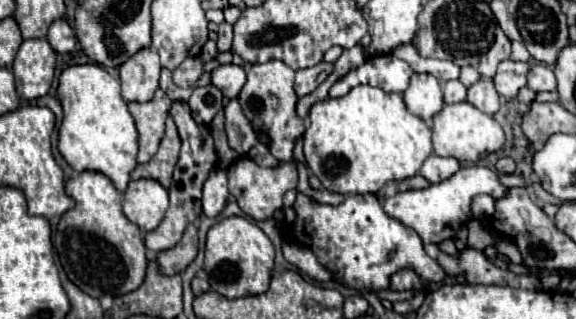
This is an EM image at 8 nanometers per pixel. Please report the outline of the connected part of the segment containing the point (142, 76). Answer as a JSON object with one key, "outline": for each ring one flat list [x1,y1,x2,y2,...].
{"outline":[[142,48,120,66,122,98,126,102,148,102,158,88,160,60,154,48]]}

